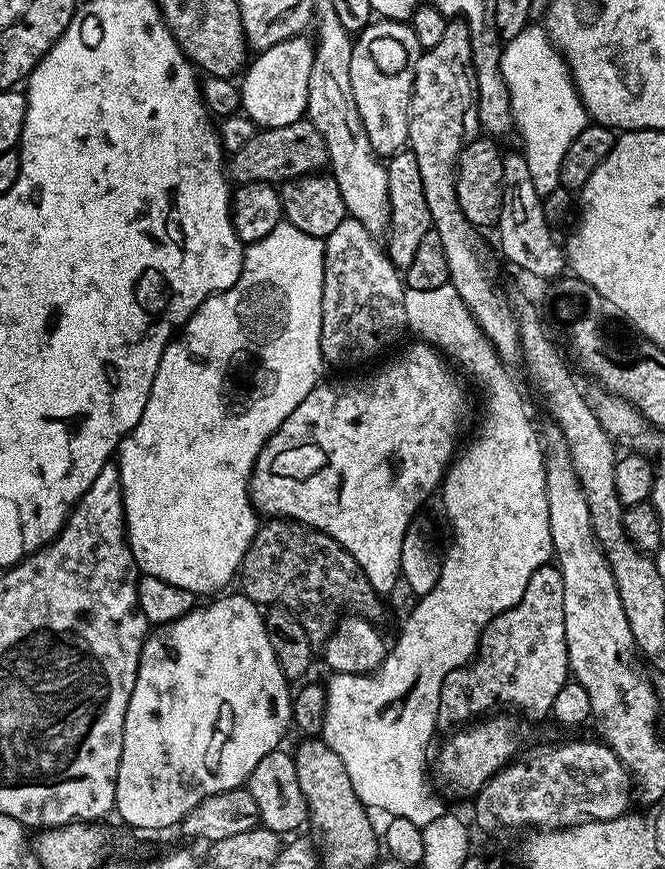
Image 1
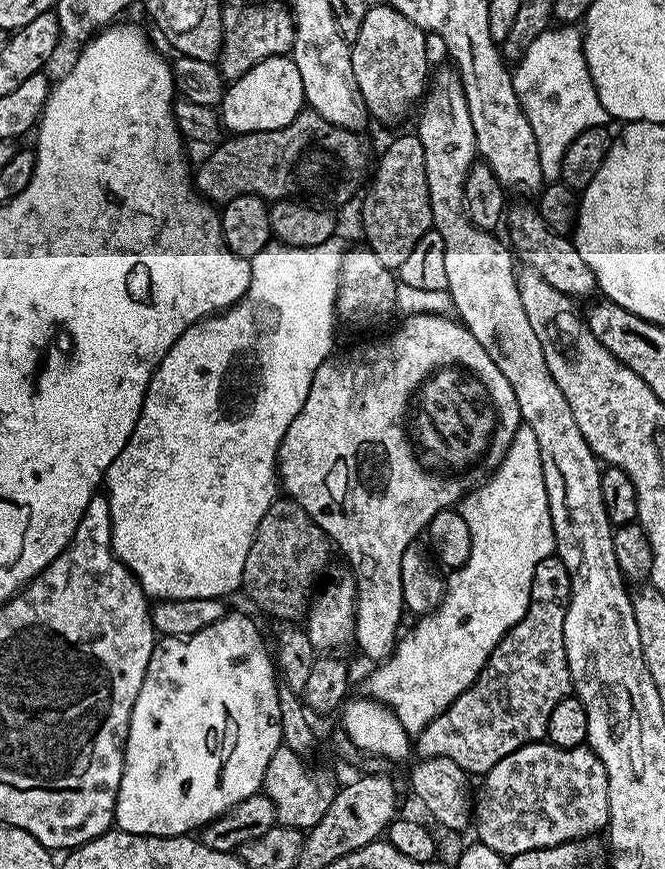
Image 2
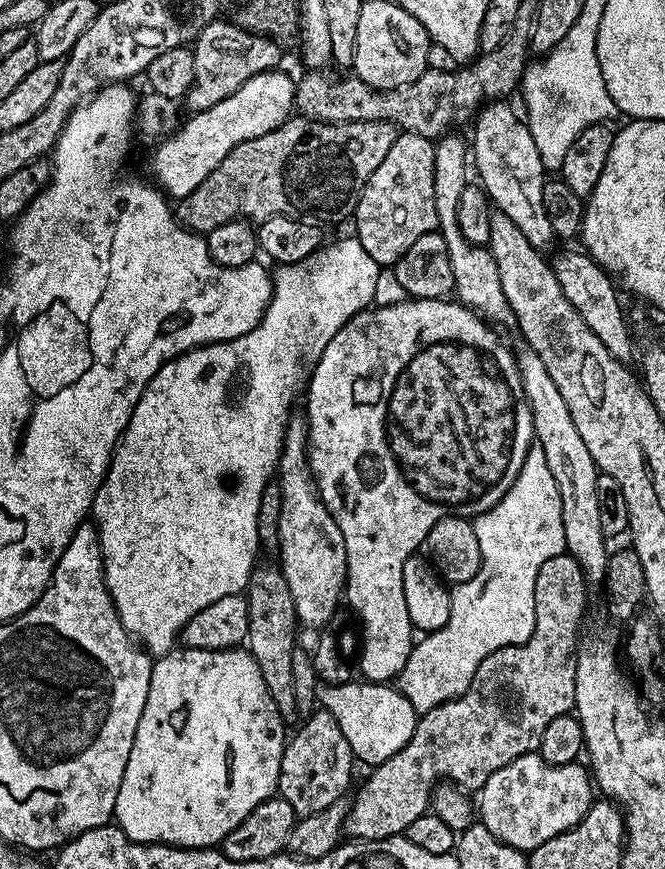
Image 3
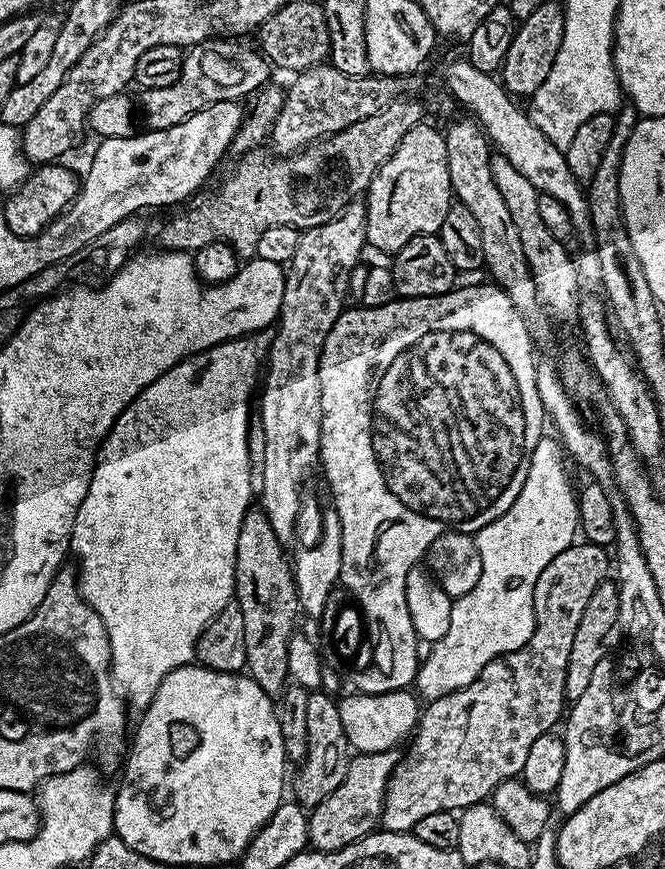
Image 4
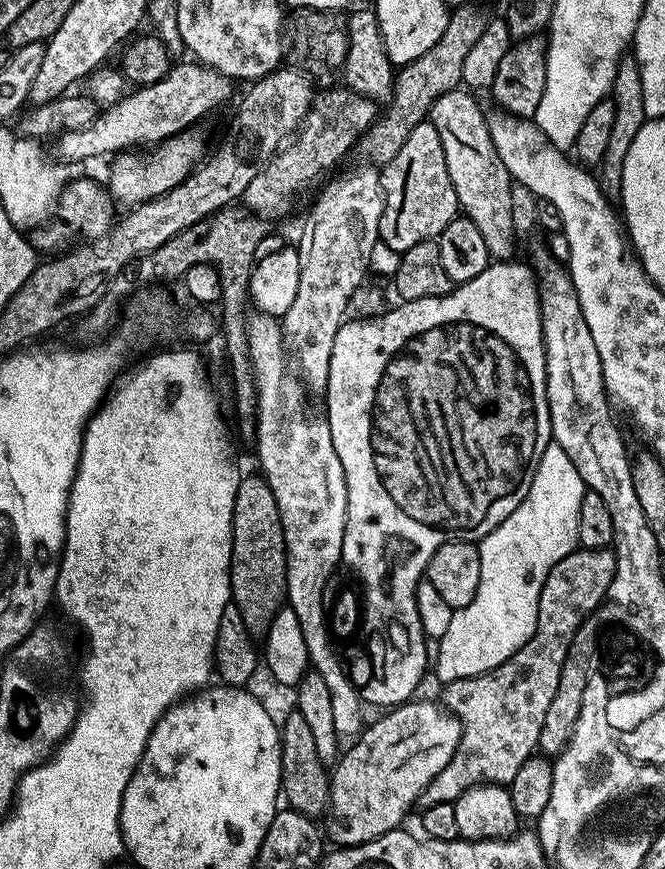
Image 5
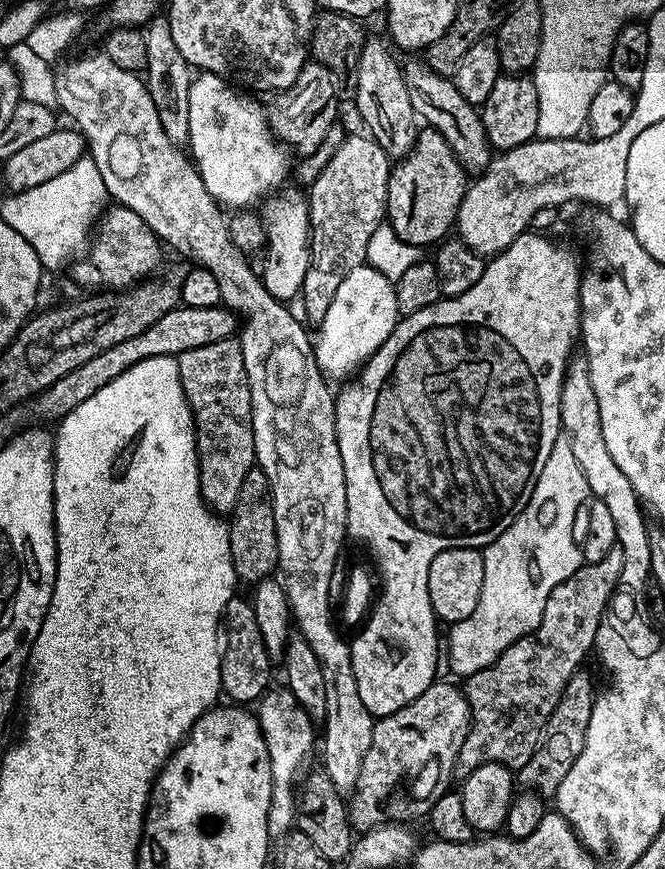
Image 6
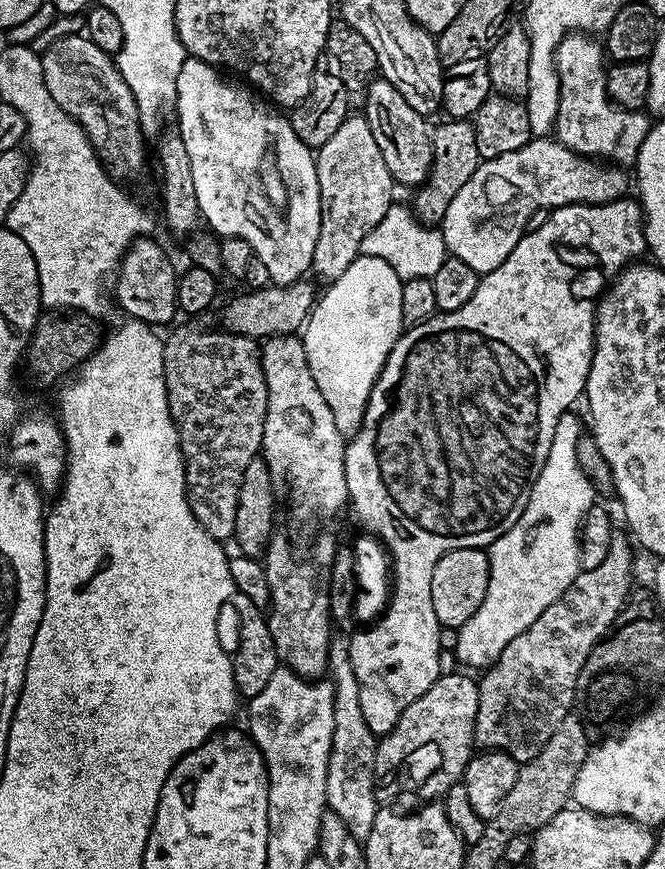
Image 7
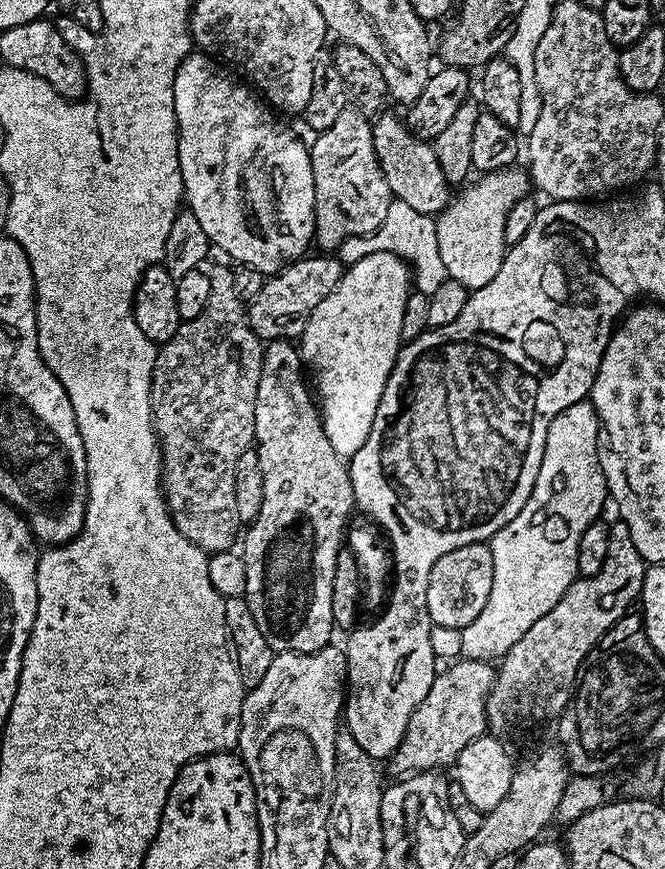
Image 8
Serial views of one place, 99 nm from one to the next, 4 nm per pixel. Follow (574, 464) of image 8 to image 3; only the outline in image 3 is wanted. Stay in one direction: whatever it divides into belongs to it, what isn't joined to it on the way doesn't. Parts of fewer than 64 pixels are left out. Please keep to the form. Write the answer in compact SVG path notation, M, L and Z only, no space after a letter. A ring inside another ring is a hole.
M534 446L526 454L526 462L516 475L510 490L491 510L474 520L474 534L478 534L478 550L482 550L482 563L478 574L470 582L462 582L451 589L450 618L446 626L427 633L412 645L412 653L402 666L394 684L405 696L418 714L429 712L448 700L457 700L468 689L478 666L499 648L511 644L525 644L536 625L536 603L534 602L534 582L542 562L551 556L563 556L564 530L562 528L562 498L558 494L558 482L546 466L544 449Z

